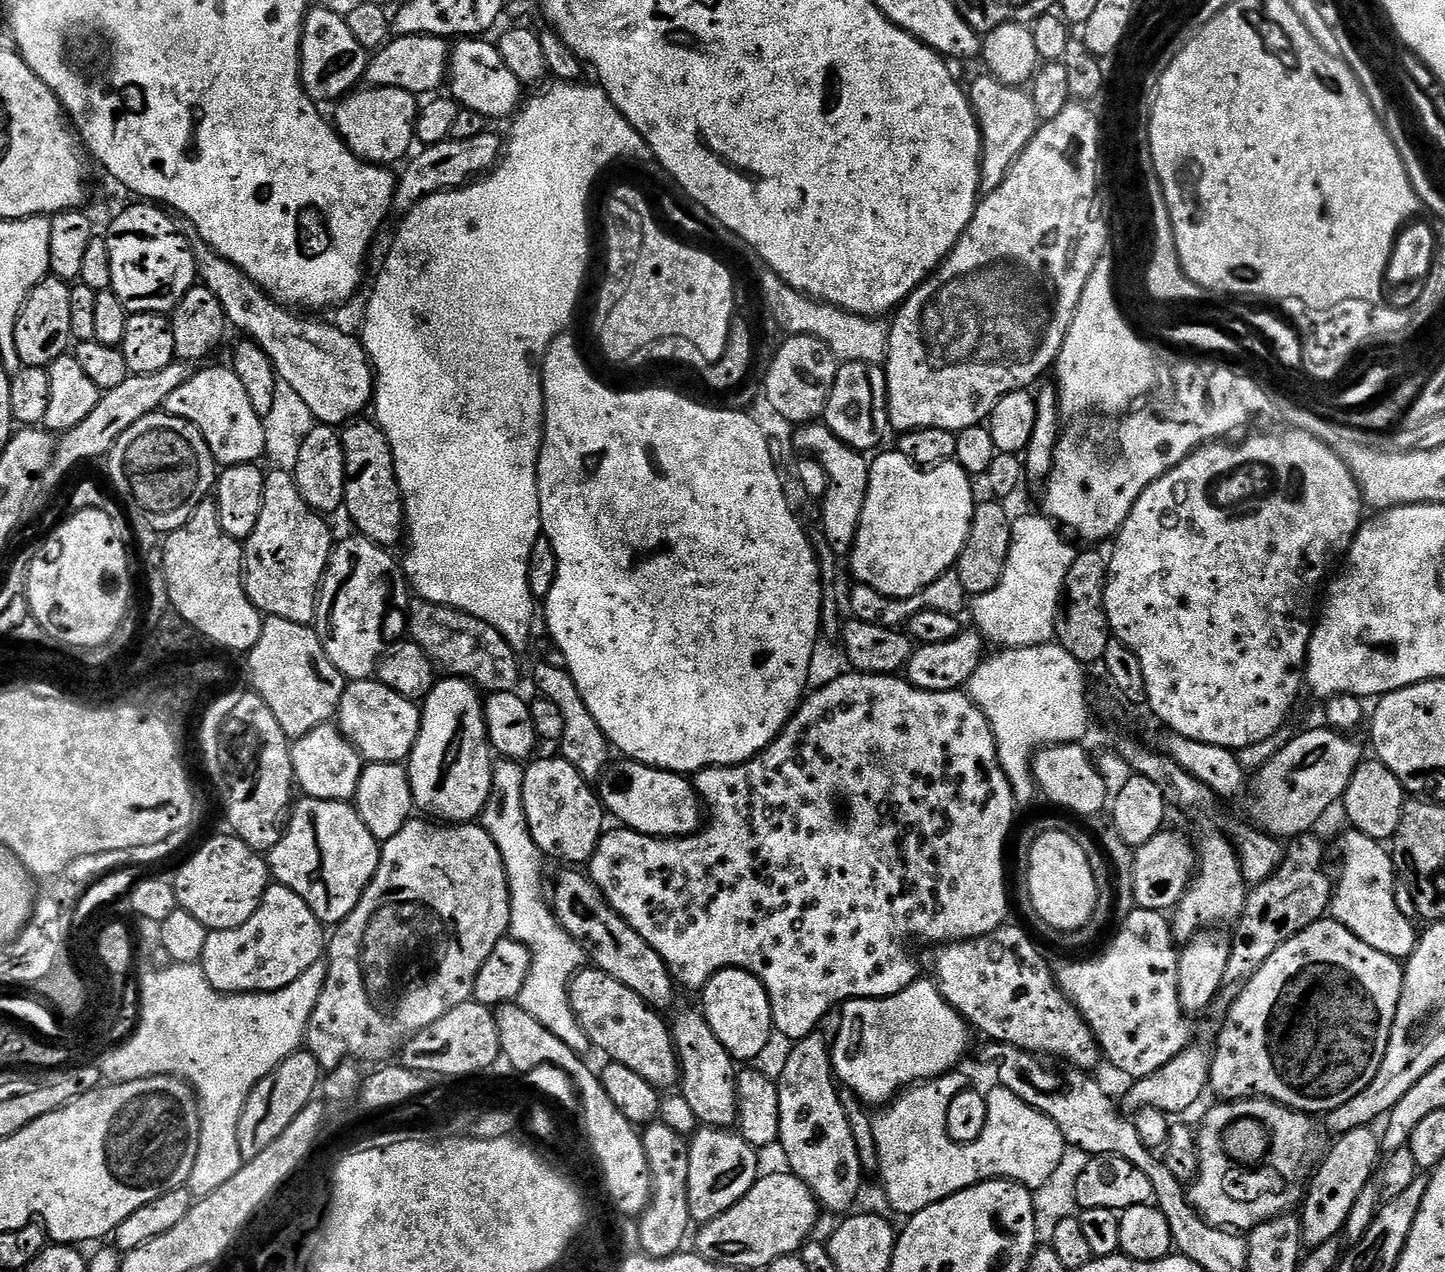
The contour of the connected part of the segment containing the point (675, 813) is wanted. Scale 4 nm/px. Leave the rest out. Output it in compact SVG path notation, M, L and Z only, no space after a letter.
M620 758L609 763L600 774L598 795L607 815L623 827L631 828L647 836L679 838L690 836L702 827L702 805L689 779L681 773L667 772L664 768L652 768L637 760Z

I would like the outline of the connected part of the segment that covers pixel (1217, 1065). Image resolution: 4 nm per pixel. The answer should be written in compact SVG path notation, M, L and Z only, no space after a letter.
M1325 918L1314 922L1294 938L1290 938L1253 976L1245 980L1232 1000L1224 1025L1216 1036L1216 1052L1211 1053L1212 1065L1208 1082L1224 1102L1234 1100L1272 1100L1285 1104L1294 1112L1327 1114L1350 1102L1378 1074L1404 985L1401 961L1366 946L1346 926Z

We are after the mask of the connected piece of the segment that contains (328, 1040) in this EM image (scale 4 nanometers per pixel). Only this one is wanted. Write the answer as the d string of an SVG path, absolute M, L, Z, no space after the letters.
M419 818L408 820L402 826L402 830L398 830L398 834L394 834L394 838L383 841L378 870L374 874L370 886L362 894L356 909L341 924L335 925L333 932L336 933L333 936L331 933L330 939L327 941L326 986L322 986L318 1006L314 1006L314 1014L310 1018L306 1033L306 1050L310 1054L314 1054L321 1069L334 1069L348 1057L357 1062L363 1062L363 1060L391 1061L399 1053L404 1041L409 1036L413 1036L414 1033L430 1026L454 1006L466 1004L472 1000L474 982L478 978L478 970L482 968L482 962L486 962L486 958L490 958L490 950L494 950L494 946L498 946L498 942L508 936L510 890L508 889L502 854L494 842L494 838L490 838L488 831L476 822L449 823L445 826L440 822L424 820L419 820Z

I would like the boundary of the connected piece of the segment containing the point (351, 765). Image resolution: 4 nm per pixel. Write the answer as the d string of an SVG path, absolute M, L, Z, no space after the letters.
M331 723L320 724L305 736L297 736L291 741L292 766L295 787L304 791L310 800L355 801L358 782L362 778L366 764L356 747L344 737L339 727Z

